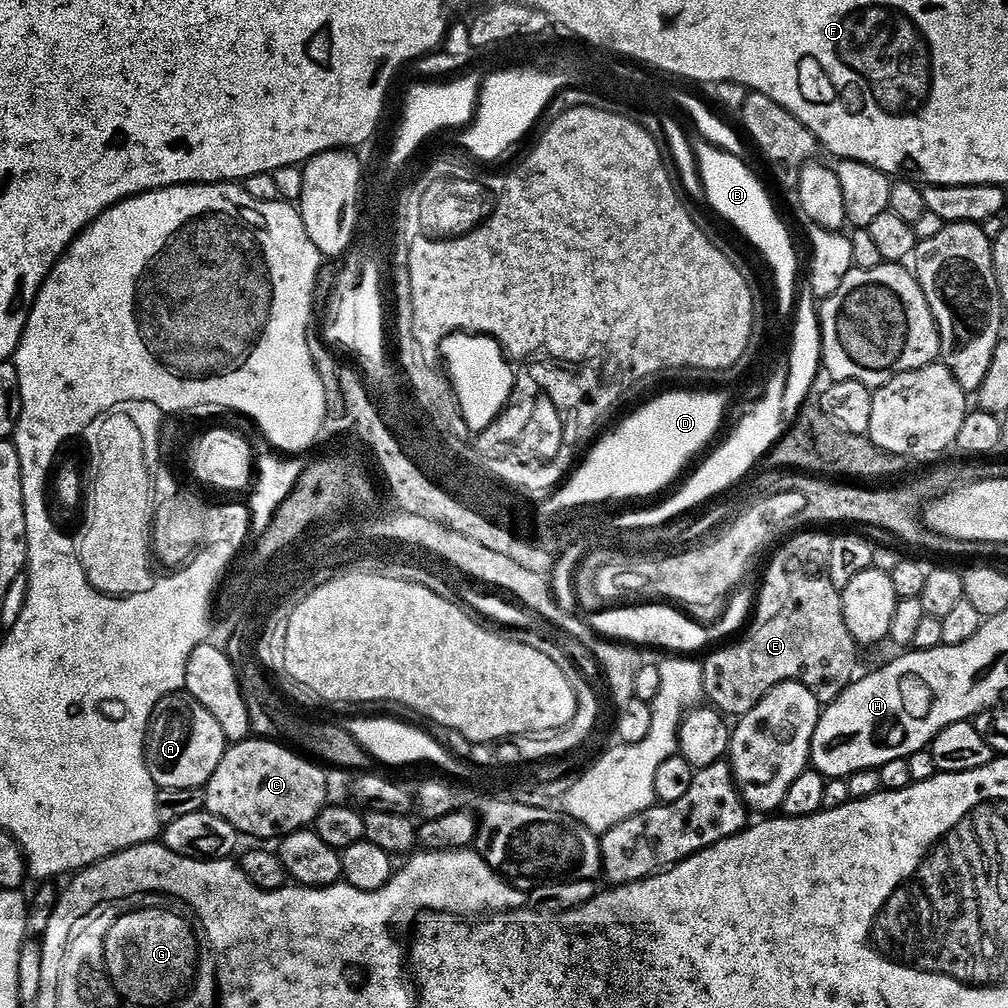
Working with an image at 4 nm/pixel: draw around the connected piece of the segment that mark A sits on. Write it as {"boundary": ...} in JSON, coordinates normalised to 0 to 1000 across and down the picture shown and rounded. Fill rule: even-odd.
{"boundary":[[[172,688],[162,690],[153,700],[143,729],[143,755],[156,783],[201,782],[216,764],[228,735],[220,728],[212,708],[204,704],[191,690]]]}

